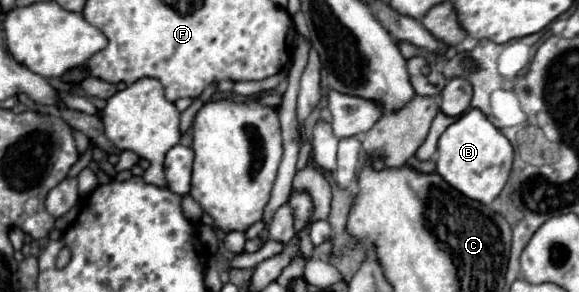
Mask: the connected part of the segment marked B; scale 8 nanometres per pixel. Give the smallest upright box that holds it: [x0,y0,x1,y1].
[436,108,512,204]

